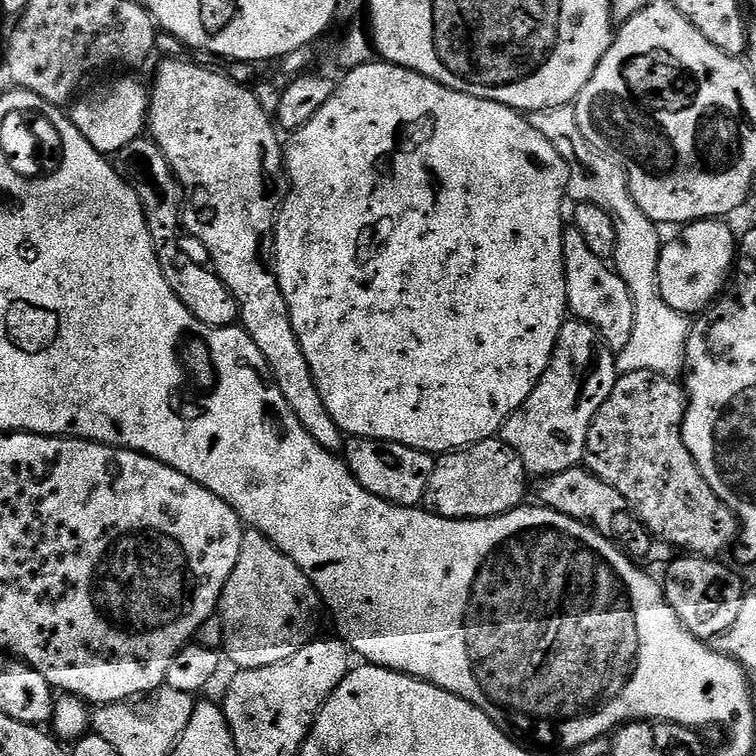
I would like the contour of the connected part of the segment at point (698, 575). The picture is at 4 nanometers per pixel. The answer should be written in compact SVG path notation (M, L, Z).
M695 554L681 556L684 556L681 560L673 559L663 569L664 597L687 632L696 636L698 640L715 641L728 632L730 626L734 626L734 621L742 611L742 602L746 595L744 580L735 572L735 567L727 568L723 559Z

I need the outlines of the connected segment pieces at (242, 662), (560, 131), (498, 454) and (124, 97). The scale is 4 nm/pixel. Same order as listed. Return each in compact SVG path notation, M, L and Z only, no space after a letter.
M245 531L242 538L242 550L238 554L238 562L226 582L220 595L218 614L224 627L223 655L237 669L257 668L258 666L274 666L274 662L286 662L293 654L298 654L302 646L306 646L317 635L316 623L322 616L322 601L316 587L282 554L282 550L274 547L263 534Z
M572 104L529 112L527 118L530 126L534 126L534 130L538 130L538 134L542 134L542 138L546 138L546 142L550 142L550 146L554 146L554 150L558 150L558 154L562 154L562 158L568 163L567 199L582 204L596 204L611 214L616 223L618 246L614 257L614 267L626 282L626 286L634 298L634 310L636 311L634 314L634 334L630 334L630 342L626 342L626 350L622 350L616 356L617 369L621 373L650 370L663 376L679 377L684 372L684 351L688 341L690 320L685 313L676 312L670 306L666 306L666 302L662 298L660 287L656 281L662 239L660 240L659 234L656 233L659 232L657 225L653 224L650 218L646 218L646 214L642 214L642 210L634 202L628 189L628 175L624 172L624 167L616 163L611 156L607 156L605 152L598 151L590 142L586 142L582 130L578 126L576 109Z
M500 438L483 440L459 452L443 453L437 459L422 504L447 520L485 520L521 507L528 479L528 469L509 444Z
M120 78L92 95L83 96L71 105L68 113L82 136L99 152L107 156L115 155L115 152L143 135L150 92L136 79Z

